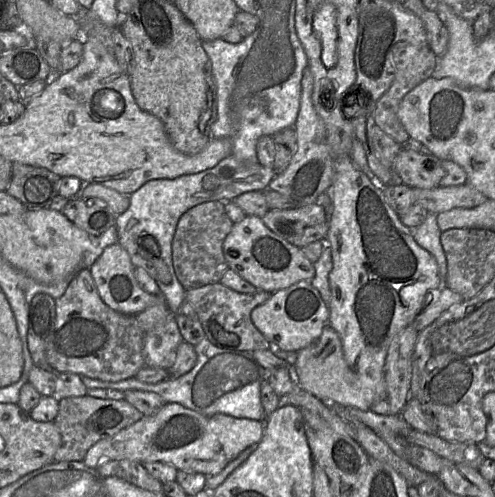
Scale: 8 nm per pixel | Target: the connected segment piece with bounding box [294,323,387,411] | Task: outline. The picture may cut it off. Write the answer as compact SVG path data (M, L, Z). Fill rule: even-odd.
M328 323L318 340L297 352L294 366L296 378L294 386L299 386L325 403L367 411L378 401L387 399L385 379L373 382L355 373L344 358L338 333Z

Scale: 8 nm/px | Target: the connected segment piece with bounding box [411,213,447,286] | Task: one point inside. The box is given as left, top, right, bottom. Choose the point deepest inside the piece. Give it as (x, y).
(427, 234)

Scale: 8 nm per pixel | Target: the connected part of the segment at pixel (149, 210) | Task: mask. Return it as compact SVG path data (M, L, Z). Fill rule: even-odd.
M230 155L212 168L174 179L154 179L133 192L127 210L116 217L118 243L128 252L132 264L145 271L156 281L168 308L174 315L185 303L186 289L178 281L172 262L172 240L180 217L190 208L208 201L232 201L249 191L264 191L276 173L262 166ZM147 236L152 246L153 258L147 257L140 239Z

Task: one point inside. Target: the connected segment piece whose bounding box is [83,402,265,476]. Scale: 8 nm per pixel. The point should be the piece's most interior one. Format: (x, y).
(176, 435)

